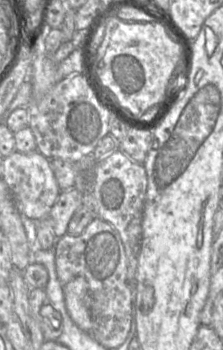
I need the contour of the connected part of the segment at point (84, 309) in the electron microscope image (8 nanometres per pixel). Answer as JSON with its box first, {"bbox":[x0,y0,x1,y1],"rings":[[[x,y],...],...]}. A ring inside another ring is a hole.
{"bbox":[63,276,92,332],"rings":[[[77,276],[63,286],[67,312],[74,323],[84,332],[92,328],[90,291],[87,280]]]}

